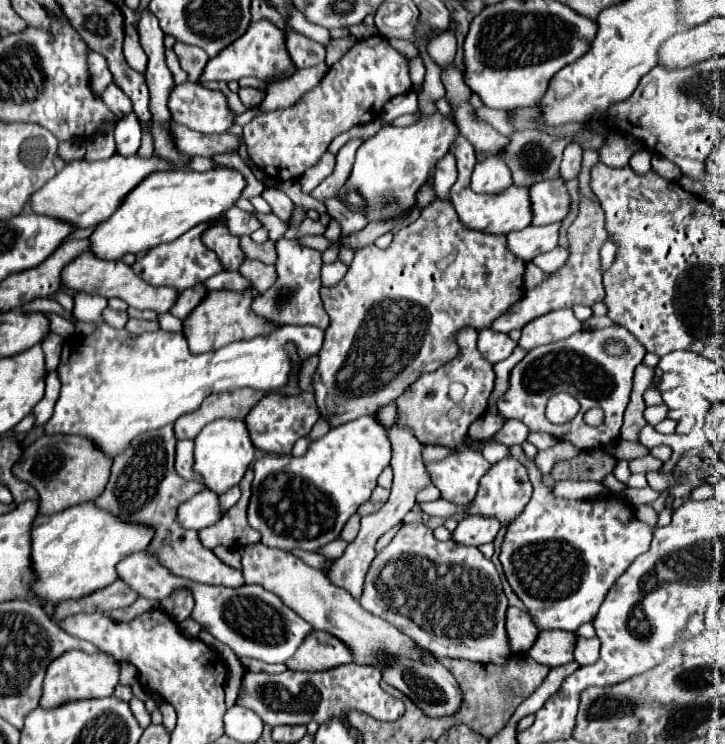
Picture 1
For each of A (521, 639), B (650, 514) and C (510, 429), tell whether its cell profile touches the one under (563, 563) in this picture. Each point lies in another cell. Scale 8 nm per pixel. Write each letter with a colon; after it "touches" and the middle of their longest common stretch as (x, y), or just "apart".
A: touches (532, 621)
B: touches (640, 519)
C: touches (515, 444)

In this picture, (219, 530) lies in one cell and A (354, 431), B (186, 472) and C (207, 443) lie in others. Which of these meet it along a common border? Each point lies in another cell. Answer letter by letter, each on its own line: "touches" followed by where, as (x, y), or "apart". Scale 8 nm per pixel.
A: touches (248, 505)
B: apart
C: touches (244, 475)

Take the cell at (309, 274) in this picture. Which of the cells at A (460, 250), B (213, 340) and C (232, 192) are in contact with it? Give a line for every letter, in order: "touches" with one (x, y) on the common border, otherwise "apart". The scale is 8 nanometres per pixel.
A: touches (324, 309)
B: touches (258, 315)
C: apart

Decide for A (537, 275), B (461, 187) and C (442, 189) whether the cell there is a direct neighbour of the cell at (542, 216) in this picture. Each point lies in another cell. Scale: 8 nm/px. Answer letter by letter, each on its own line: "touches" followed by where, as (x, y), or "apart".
A: apart
B: touches (531, 204)
C: apart

